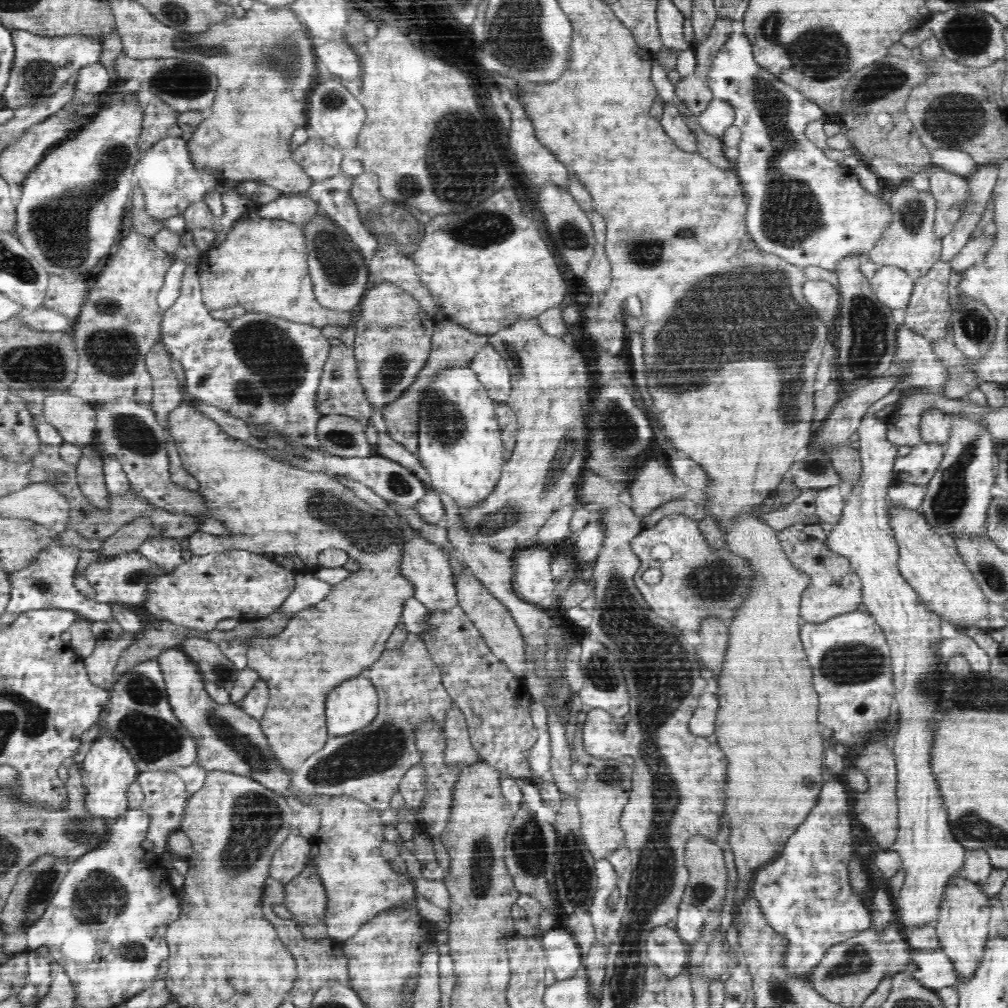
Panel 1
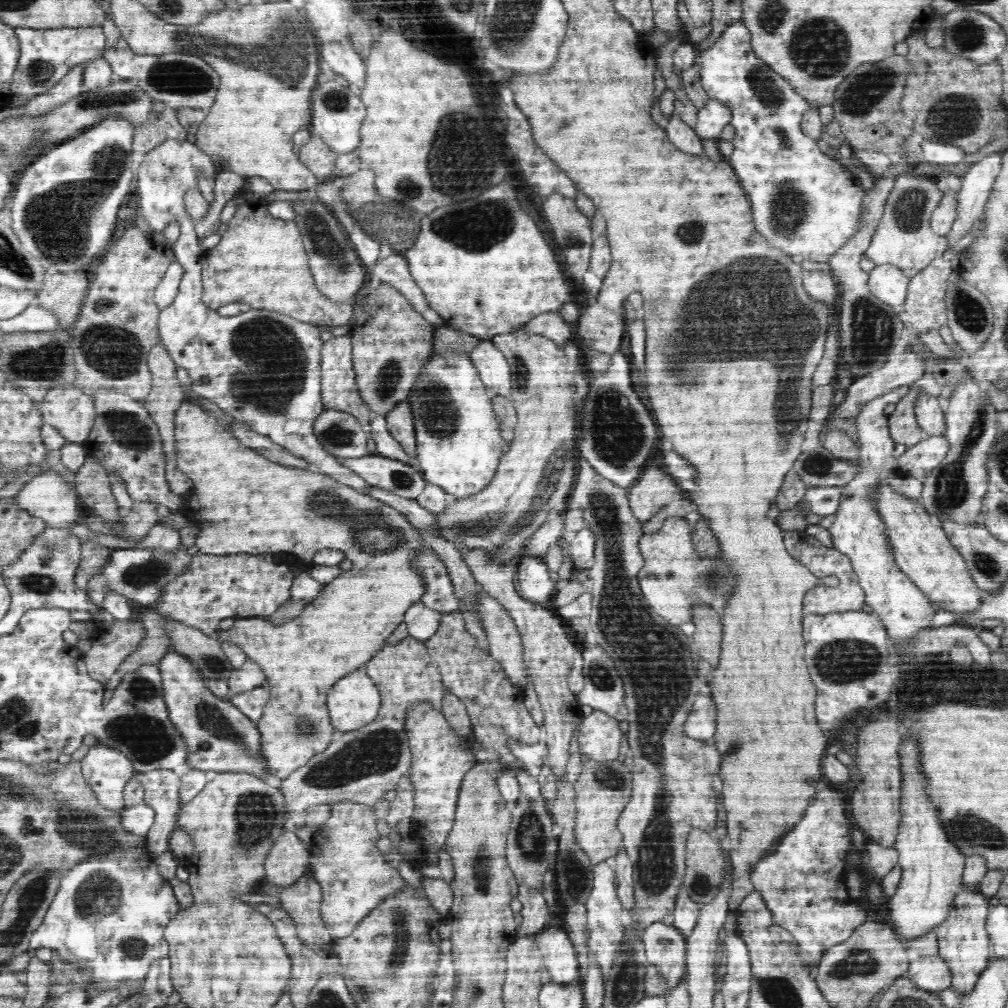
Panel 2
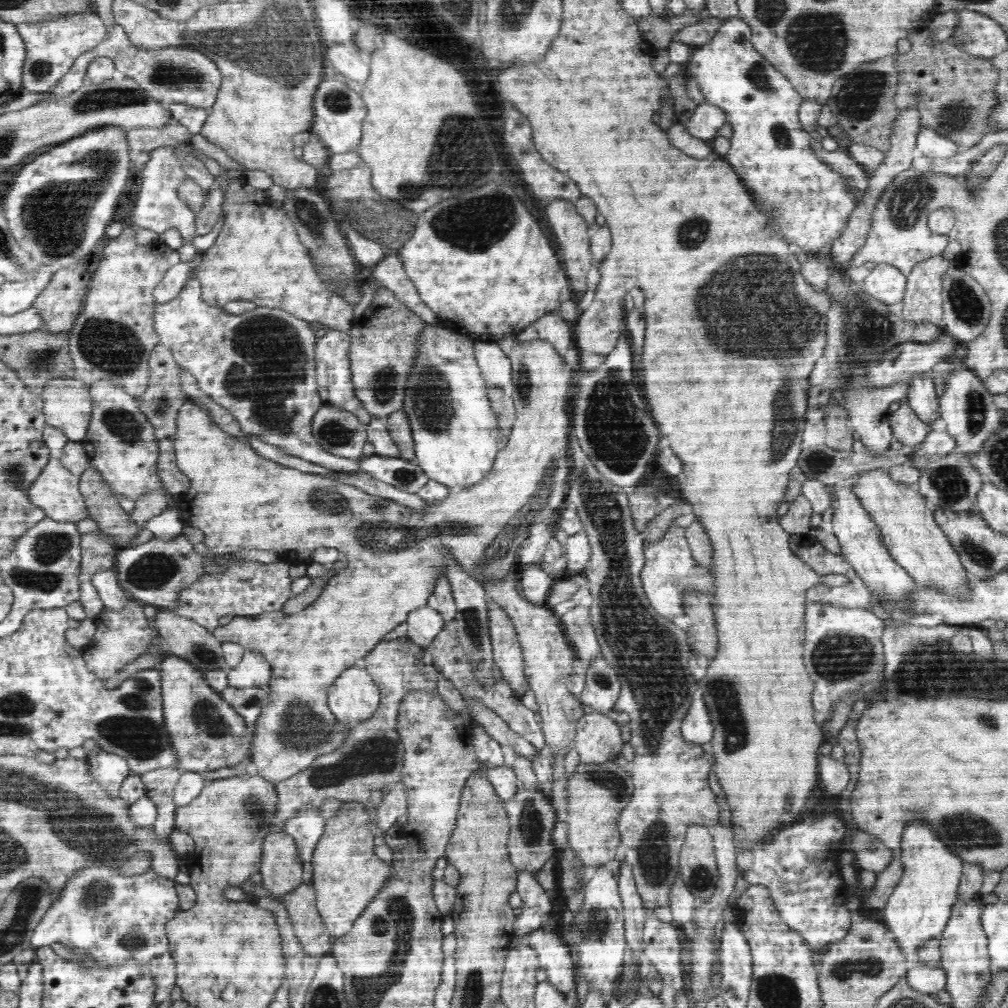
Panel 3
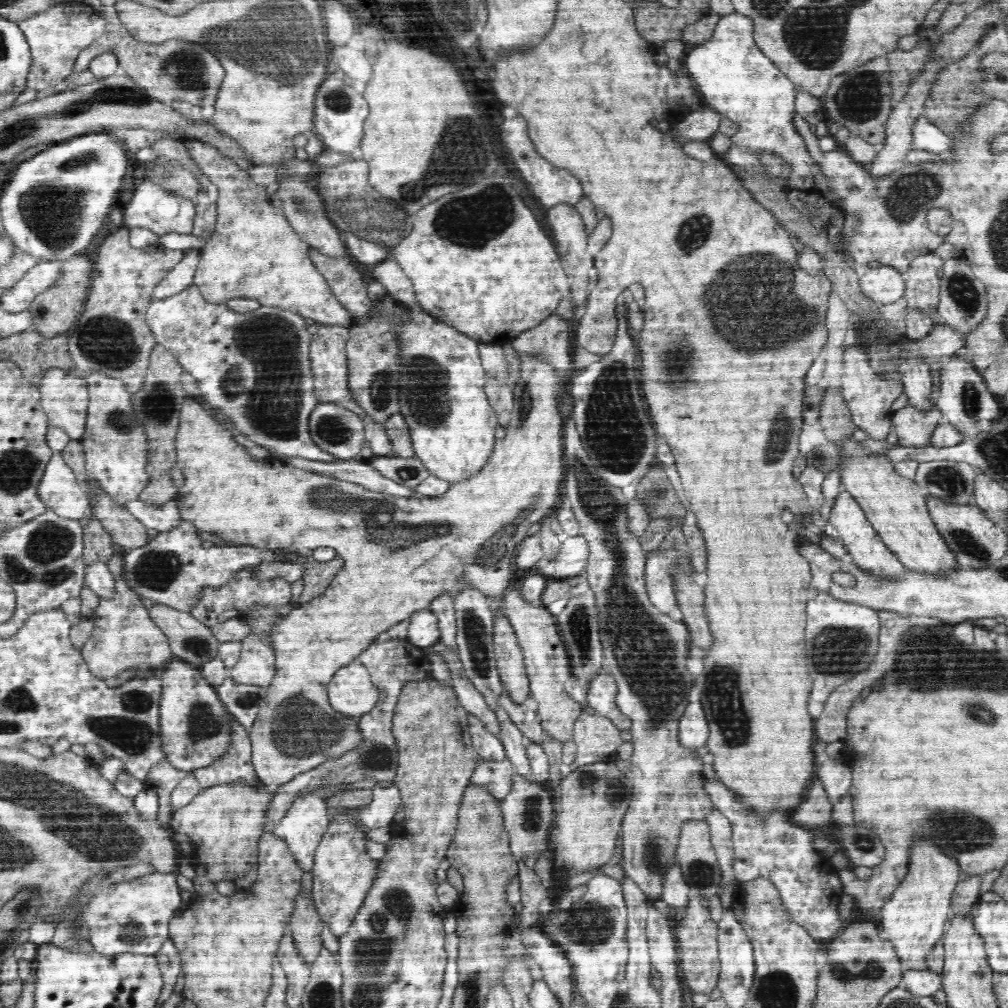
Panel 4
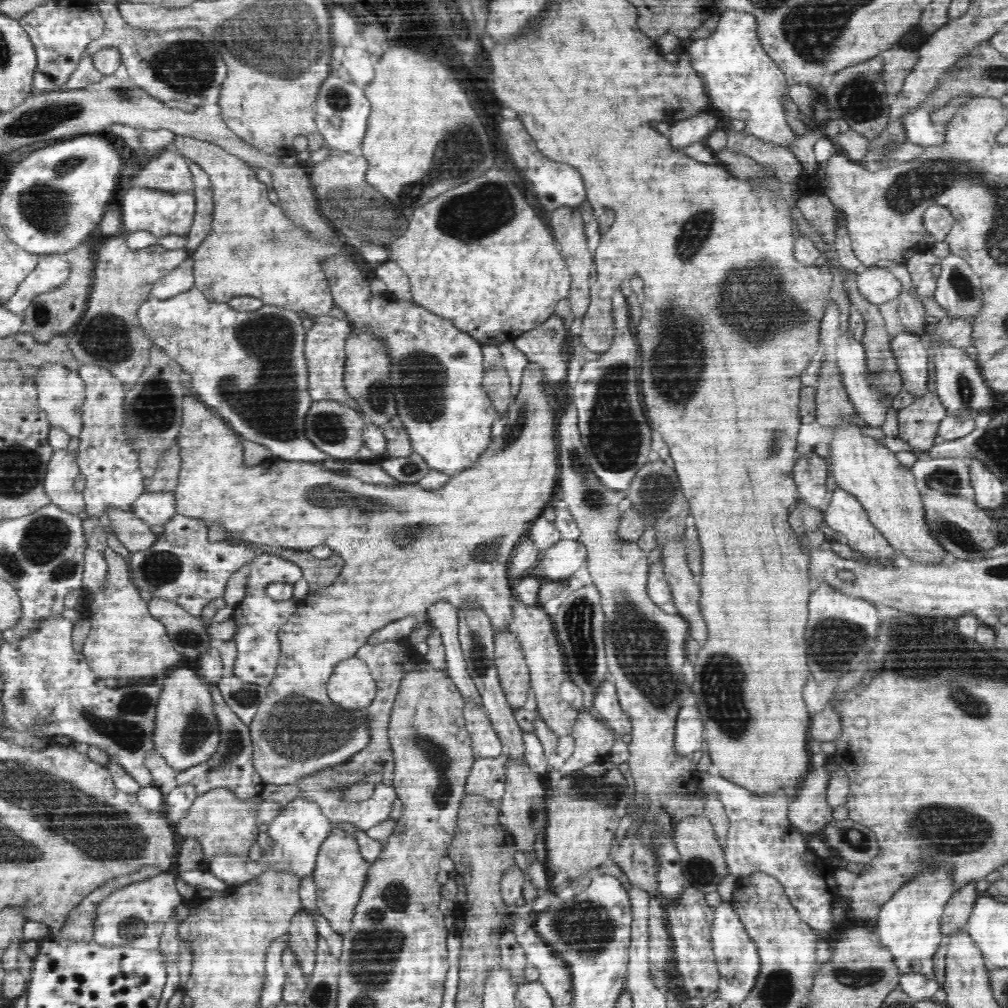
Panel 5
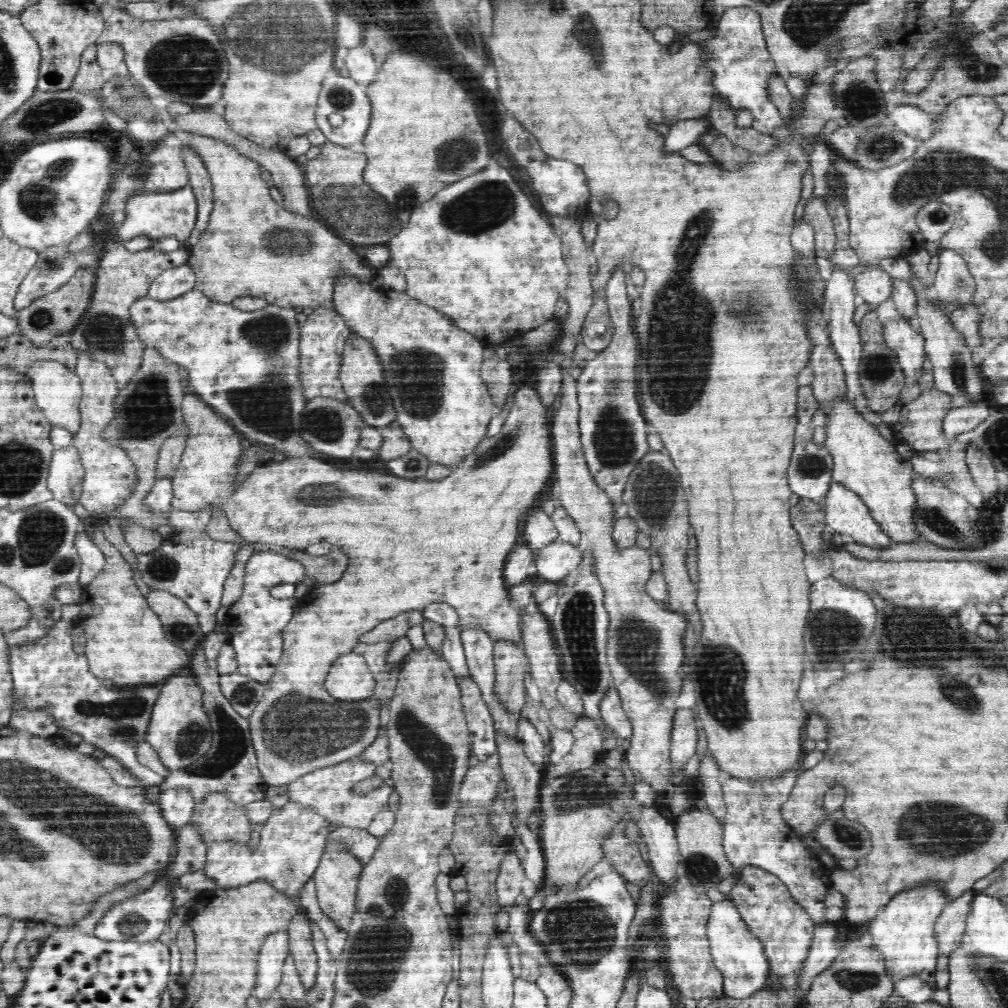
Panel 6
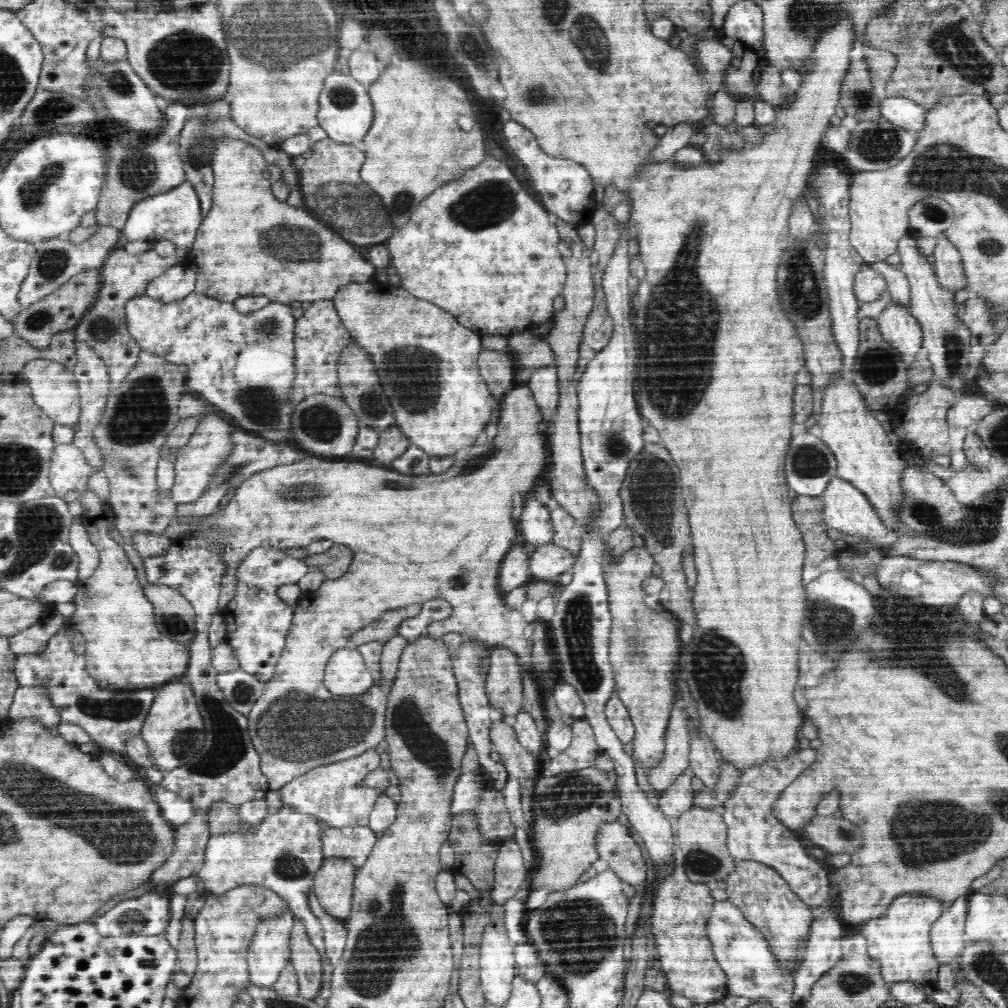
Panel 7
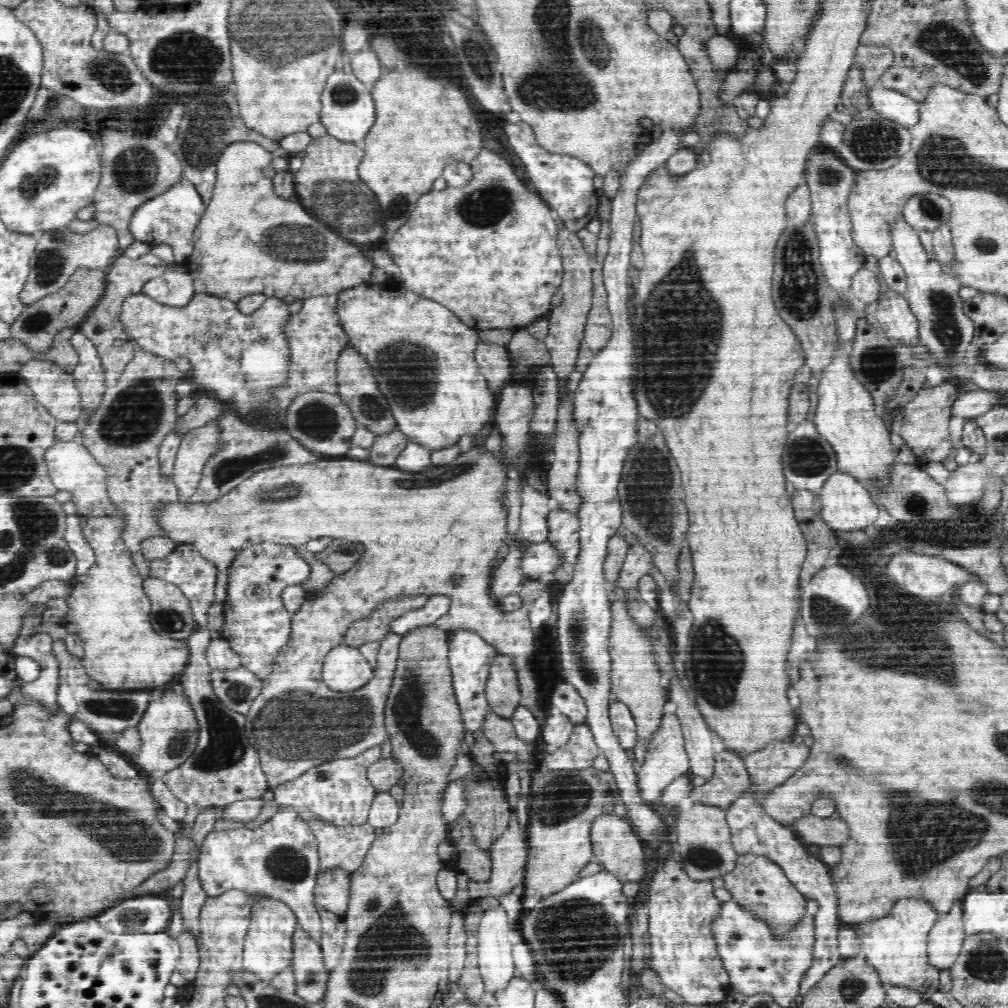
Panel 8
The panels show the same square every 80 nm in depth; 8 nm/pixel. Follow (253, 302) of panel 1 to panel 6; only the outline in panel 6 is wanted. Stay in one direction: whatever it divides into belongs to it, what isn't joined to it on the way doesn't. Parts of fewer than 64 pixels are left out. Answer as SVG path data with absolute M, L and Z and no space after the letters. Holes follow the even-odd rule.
M175 130L173 134L174 138L180 140L180 146L190 145L198 151L198 155L205 161L213 184L212 218L208 222L206 232L190 249L188 262L197 275L195 290L204 292L208 299L231 303L242 296L260 296L266 298L268 305L276 304L292 309L301 306L307 312L316 308L335 310L333 294L340 273L346 273L347 277L354 277L360 282L371 282L376 276L382 276L384 287L398 292L406 290L406 278L402 278L402 270L398 270L397 266L388 264L377 270L362 262L360 256L352 250L352 246L344 244L340 237L320 220L308 219L293 211L284 210L281 203L271 197L268 184L260 177L263 170L260 163L240 153L234 143L182 130Z

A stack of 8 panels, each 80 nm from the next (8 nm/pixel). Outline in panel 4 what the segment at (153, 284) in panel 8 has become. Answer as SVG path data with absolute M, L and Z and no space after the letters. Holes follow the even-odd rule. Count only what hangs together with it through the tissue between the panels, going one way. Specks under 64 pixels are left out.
M190 250L183 260L177 266L174 266L164 280L155 287L153 298L165 301L194 285L195 272L199 266L200 254L199 250Z

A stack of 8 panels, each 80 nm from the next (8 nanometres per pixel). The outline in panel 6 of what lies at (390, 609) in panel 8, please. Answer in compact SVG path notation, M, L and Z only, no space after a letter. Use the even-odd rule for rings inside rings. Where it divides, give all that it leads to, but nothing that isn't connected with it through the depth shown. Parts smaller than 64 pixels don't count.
M419 610L403 611L402 614L388 618L384 622L378 623L372 630L364 632L364 636L359 636L362 640L358 642L394 642L394 640L406 637L406 632L420 624L424 615Z

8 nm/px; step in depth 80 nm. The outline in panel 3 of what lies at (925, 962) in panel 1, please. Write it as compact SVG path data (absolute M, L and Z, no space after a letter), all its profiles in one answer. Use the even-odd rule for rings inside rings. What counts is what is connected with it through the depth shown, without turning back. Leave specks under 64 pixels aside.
M910 965L904 980L910 987L922 994L935 995L945 990L947 983L946 971L940 965Z

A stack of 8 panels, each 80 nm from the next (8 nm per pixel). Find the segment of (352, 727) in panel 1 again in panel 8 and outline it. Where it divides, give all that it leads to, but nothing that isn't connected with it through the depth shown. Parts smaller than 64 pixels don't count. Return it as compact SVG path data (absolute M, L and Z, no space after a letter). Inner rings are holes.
M336 646L330 650L322 670L324 682L338 692L358 690L366 686L373 676L373 668L365 655L350 646Z

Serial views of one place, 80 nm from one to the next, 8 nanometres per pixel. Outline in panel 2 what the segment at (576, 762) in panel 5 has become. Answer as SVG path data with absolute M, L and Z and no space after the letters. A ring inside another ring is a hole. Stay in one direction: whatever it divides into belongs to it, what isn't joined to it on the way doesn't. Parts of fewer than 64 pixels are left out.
M594 710L583 718L579 729L579 752L596 762L612 761L622 748L622 730L618 721L606 712Z

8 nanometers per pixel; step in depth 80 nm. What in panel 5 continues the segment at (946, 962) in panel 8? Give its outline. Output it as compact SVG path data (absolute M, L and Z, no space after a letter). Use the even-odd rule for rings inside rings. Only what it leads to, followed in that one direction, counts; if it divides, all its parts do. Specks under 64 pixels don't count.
M976 881L969 882L968 885L954 891L946 904L944 918L940 922L940 931L942 931L944 940L955 933L955 930L967 928L968 918L970 918L974 903L979 895L980 891L976 888Z

